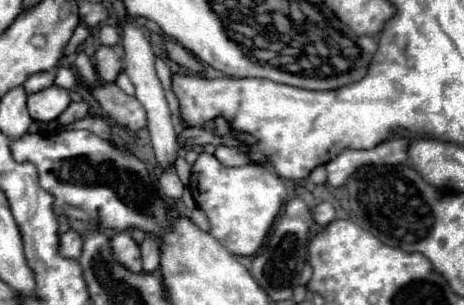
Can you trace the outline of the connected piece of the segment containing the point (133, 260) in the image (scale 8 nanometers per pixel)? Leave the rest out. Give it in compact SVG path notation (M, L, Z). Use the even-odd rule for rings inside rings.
M128 231L114 235L114 257L128 267L130 271L142 271L142 259L140 259L140 247L130 237Z

